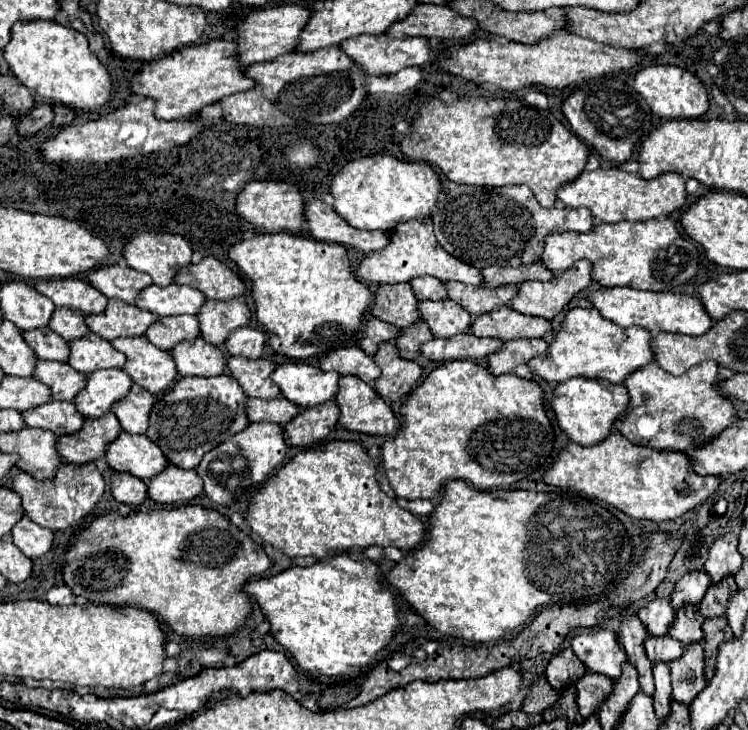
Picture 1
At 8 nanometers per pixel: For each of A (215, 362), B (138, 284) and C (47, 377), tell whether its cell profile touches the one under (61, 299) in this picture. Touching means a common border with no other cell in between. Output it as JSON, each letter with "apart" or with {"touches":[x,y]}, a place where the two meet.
{"A":"apart","B":{"touches":[95,288]},"C":"apart"}

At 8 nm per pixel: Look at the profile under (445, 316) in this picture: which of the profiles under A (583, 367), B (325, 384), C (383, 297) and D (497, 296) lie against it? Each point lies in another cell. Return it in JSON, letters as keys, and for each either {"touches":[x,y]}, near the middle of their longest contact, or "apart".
{"A":"apart","B":"apart","C":{"touches":[419,310]},"D":{"touches":[461,305]}}

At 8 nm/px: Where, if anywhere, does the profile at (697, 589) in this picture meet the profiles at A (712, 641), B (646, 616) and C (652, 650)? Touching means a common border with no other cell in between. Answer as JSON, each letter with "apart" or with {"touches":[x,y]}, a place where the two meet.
{"A":"apart","B":{"touches":[672,606]},"C":"apart"}

